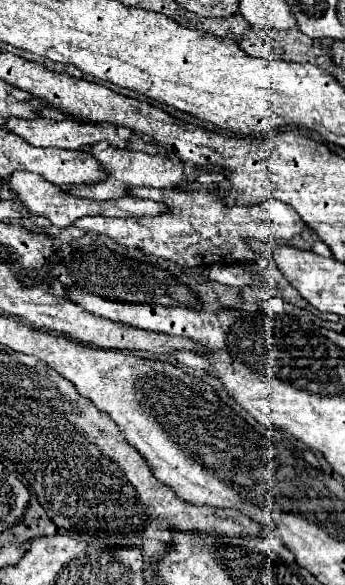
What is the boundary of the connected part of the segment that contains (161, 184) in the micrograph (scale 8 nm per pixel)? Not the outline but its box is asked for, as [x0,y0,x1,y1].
[62,142,184,200]

